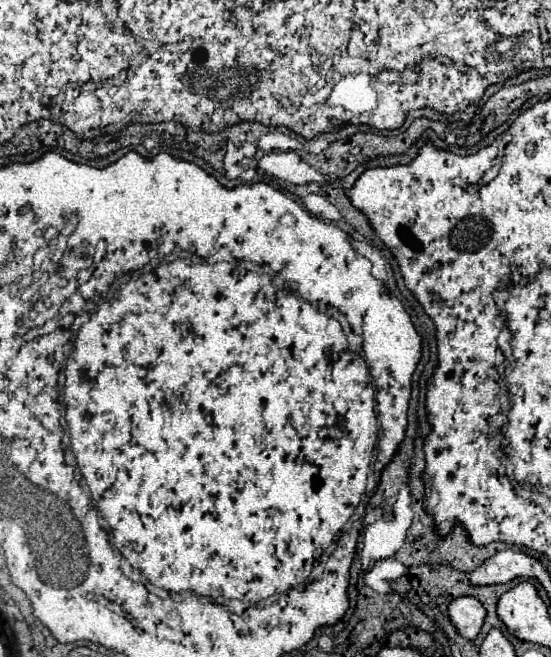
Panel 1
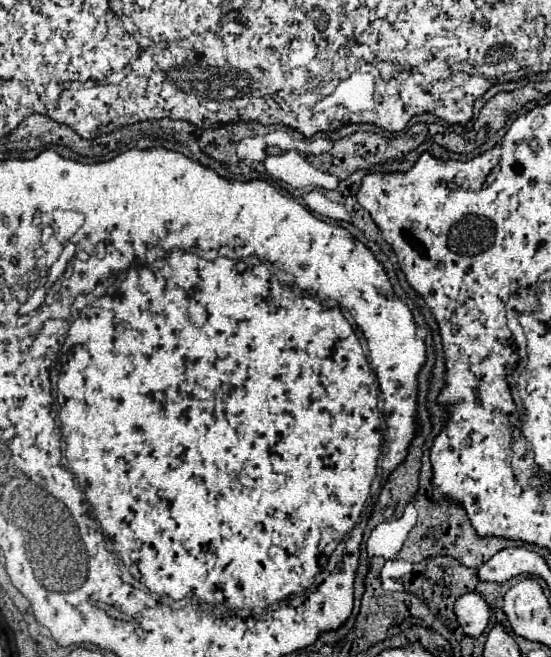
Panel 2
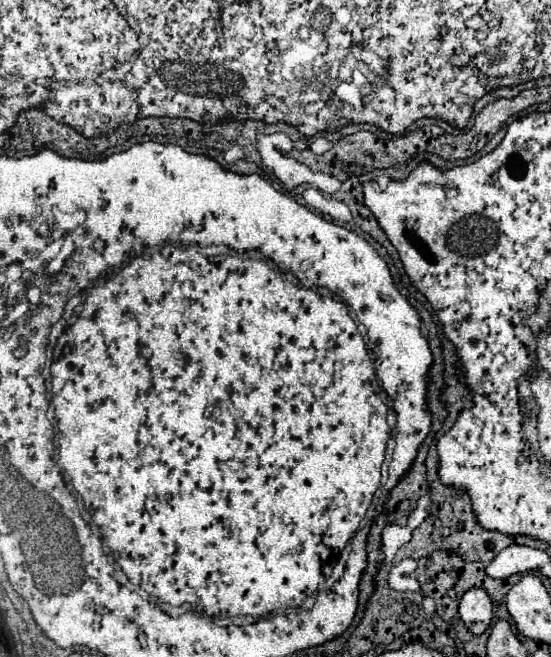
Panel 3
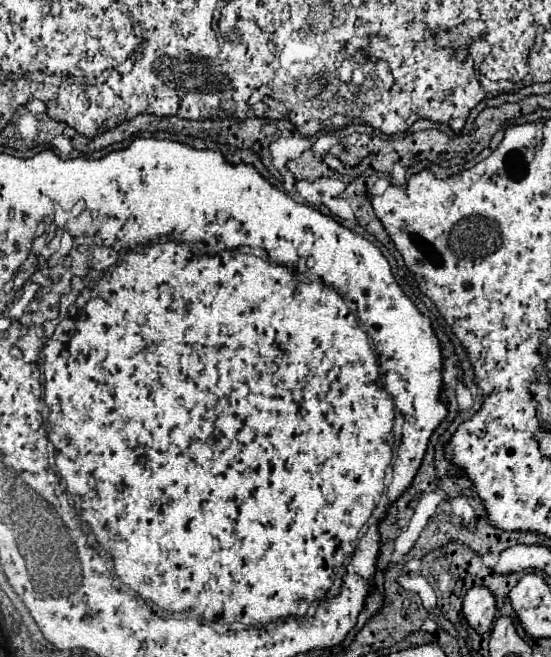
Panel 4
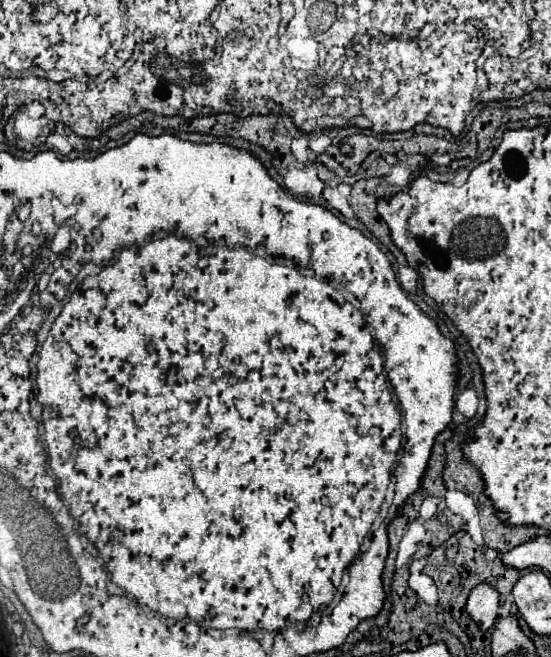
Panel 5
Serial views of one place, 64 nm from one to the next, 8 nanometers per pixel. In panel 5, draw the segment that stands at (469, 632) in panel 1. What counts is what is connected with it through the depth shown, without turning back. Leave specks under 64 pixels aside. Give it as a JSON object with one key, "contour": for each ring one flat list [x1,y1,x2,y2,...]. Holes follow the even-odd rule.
{"contour":[[478,584,472,588,466,600,466,612,478,624,482,632,490,630,498,618,498,592,490,584]]}

